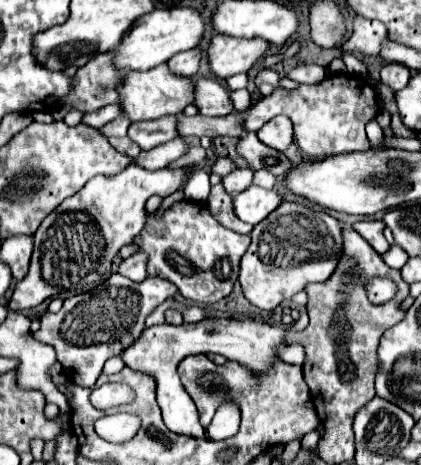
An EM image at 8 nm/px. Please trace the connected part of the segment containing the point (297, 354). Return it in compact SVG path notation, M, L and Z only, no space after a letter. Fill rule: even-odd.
M292 344L292 346L288 346L286 350L282 350L282 360L286 362L286 364L298 364L298 366L302 366L304 364L304 348L302 348L302 344Z

